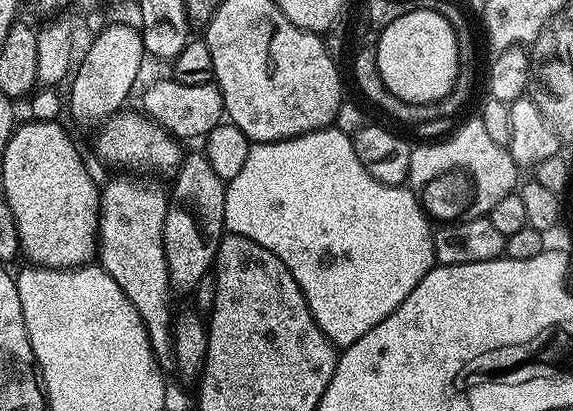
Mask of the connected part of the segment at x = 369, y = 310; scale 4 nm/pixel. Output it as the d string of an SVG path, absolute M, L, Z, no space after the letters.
M331 125L294 139L254 143L240 173L226 183L226 231L250 238L284 261L304 293L316 325L338 349L360 341L368 329L380 325L436 263L431 220L388 219L388 213L374 213L374 193L370 193L374 185L368 185L366 179L366 193L362 193L362 177L366 175L360 171L353 138Z

